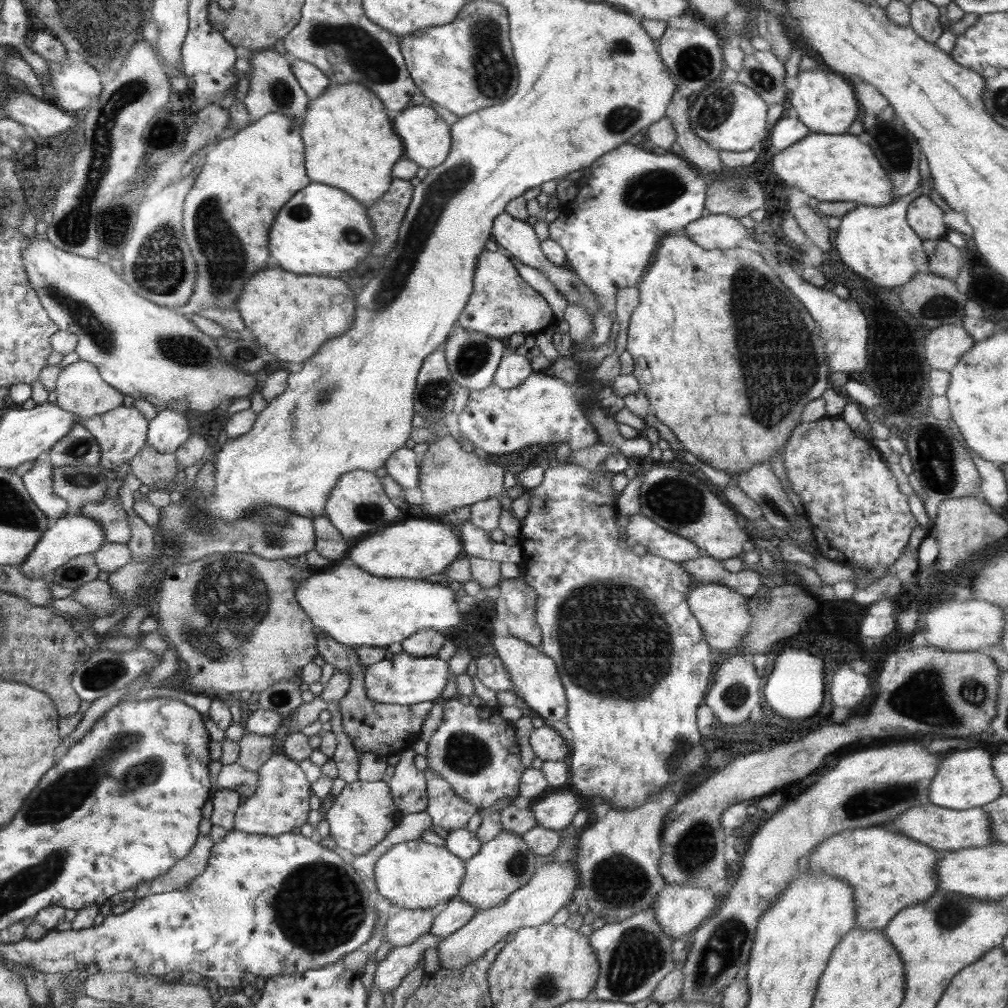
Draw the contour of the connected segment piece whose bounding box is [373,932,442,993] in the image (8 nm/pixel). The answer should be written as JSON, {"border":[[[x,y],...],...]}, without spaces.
{"border":[[[427,932],[417,938],[412,944],[396,946],[389,950],[386,960],[378,963],[373,982],[381,992],[393,992],[400,986],[401,980],[417,968],[417,964],[423,961],[426,948],[436,947],[442,940]]]}

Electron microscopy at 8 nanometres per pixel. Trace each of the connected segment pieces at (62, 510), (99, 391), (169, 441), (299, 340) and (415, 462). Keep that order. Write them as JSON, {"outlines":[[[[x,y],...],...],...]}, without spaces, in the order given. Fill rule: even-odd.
{"outlines":[[[[41,456],[32,469],[21,476],[30,498],[51,521],[62,518],[70,511],[67,502],[54,494],[52,489],[53,468],[48,458]]],[[[80,359],[76,363],[66,365],[61,369],[55,391],[57,394],[55,404],[62,408],[62,410],[73,412],[78,420],[94,418],[99,414],[114,410],[123,405],[124,395],[107,382],[104,382],[97,366]]],[[[160,409],[149,421],[146,442],[161,453],[175,453],[192,434],[187,413]]],[[[266,268],[254,274],[236,301],[247,333],[281,362],[304,363],[318,348],[334,337],[344,334],[353,325],[355,317],[354,288],[338,277],[290,274],[282,268]]],[[[402,446],[390,454],[384,468],[402,489],[418,488],[419,461],[413,449]]]]}

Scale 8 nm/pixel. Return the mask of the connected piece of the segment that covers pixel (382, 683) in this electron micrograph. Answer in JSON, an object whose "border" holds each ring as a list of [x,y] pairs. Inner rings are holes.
{"border":[[[401,651],[393,654],[392,660],[382,659],[365,668],[365,688],[368,699],[392,705],[417,705],[420,702],[434,702],[442,700],[444,691],[450,677],[449,664],[434,657],[413,657]]]}

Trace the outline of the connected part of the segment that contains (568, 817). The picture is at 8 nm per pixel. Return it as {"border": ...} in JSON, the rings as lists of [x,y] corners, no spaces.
{"border":[[[568,790],[551,793],[530,807],[538,827],[559,831],[572,824],[574,814],[581,810],[582,800],[577,792]]]}

